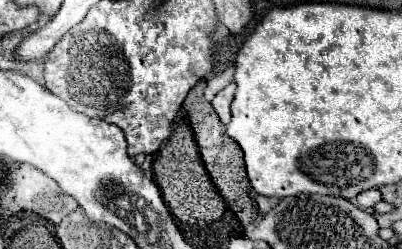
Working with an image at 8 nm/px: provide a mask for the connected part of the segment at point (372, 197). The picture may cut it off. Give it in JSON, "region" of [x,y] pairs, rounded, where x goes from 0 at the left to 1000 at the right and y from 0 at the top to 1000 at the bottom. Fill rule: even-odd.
{"region":[[[910,763],[910,771],[900,771],[896,787],[891,787],[891,819],[900,827],[900,835],[925,835],[935,811],[945,811],[950,795],[945,795],[945,763]]]}

